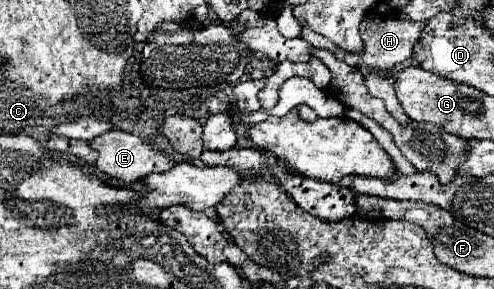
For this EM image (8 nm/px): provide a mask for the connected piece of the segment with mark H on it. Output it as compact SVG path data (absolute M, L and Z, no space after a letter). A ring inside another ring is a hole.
M364 18L360 23L359 32L363 35L363 55L359 53L347 53L345 49L337 47L333 41L325 39L323 35L317 35L315 31L309 31L309 27L301 27L301 37L305 41L309 41L313 47L319 47L319 49L329 49L335 53L335 57L339 57L341 61L345 61L347 57L347 63L353 65L353 67L371 67L371 69L391 69L399 63L403 63L405 59L411 57L413 53L413 45L419 41L421 37L421 31L423 31L425 23L423 21L409 21L409 19L379 19L379 21L373 21L373 19Z

